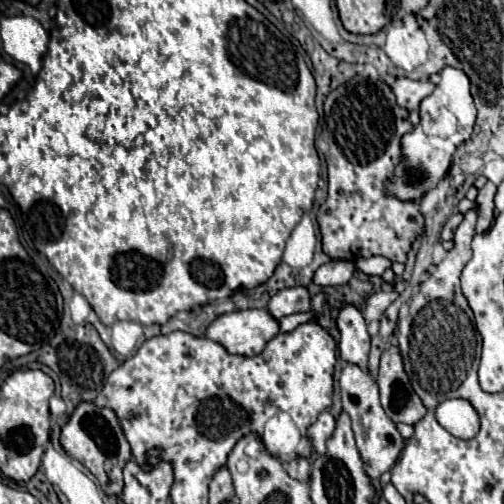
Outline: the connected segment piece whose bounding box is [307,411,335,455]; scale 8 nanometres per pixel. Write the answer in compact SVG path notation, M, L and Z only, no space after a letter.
M323 411L323 413L317 417L317 421L315 421L313 425L309 425L307 437L309 437L313 449L315 449L319 455L325 453L325 441L331 437L333 429L335 429L335 419L333 419L333 415L327 413L327 411Z

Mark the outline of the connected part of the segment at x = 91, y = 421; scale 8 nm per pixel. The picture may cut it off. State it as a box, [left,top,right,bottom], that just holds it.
[61,401,131,495]

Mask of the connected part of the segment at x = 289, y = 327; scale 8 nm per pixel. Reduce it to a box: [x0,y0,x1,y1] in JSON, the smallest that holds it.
[279,313,315,333]

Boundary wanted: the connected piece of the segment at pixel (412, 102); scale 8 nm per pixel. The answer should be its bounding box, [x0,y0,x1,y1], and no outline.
[391,77,435,111]

